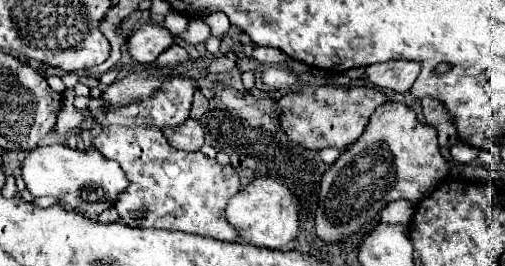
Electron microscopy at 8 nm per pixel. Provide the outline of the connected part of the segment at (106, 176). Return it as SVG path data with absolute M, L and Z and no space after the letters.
M52 144L32 150L22 160L22 178L32 196L54 196L62 206L70 206L92 220L98 220L104 210L114 208L118 194L130 186L122 168L114 160L102 156L96 148L72 150L66 144Z

